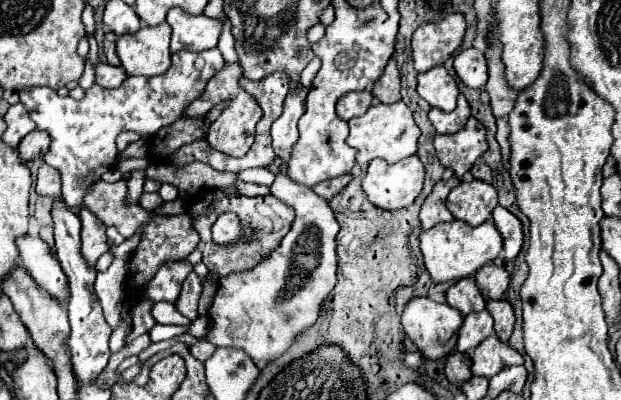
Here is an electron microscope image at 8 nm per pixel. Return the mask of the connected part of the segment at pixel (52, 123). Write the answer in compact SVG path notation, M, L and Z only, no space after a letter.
M218 48L206 52L176 52L172 54L170 68L156 76L128 76L122 86L108 90L98 84L86 90L82 100L70 96L60 98L50 88L24 88L20 90L20 102L26 106L30 118L38 130L46 130L52 138L52 146L44 156L44 162L58 168L62 174L62 198L68 206L80 206L82 220L82 256L88 266L96 270L96 260L110 248L106 238L106 226L84 208L82 198L88 186L116 166L116 136L124 130L132 130L142 138L154 136L162 126L172 124L184 112L184 108L200 98L206 82L224 66L224 58Z

